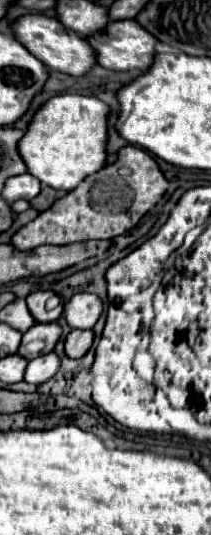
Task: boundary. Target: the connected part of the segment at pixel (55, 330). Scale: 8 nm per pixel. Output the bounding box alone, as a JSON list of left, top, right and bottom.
[18,323,62,361]

